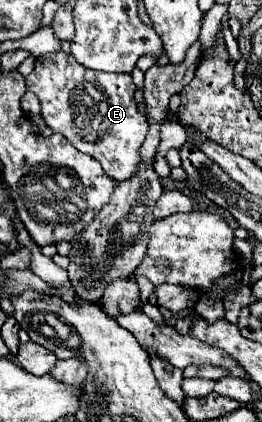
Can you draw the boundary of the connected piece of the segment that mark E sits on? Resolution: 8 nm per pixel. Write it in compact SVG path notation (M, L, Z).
M54 52L54 54L44 54L36 60L34 70L26 76L26 88L38 96L46 126L52 132L62 134L80 152L96 158L110 178L114 178L116 182L122 182L136 172L140 162L140 146L146 138L148 122L146 122L146 116L138 112L138 104L134 100L136 86L130 74L108 74L108 72L86 70L82 64L78 64L72 58L72 54Z

